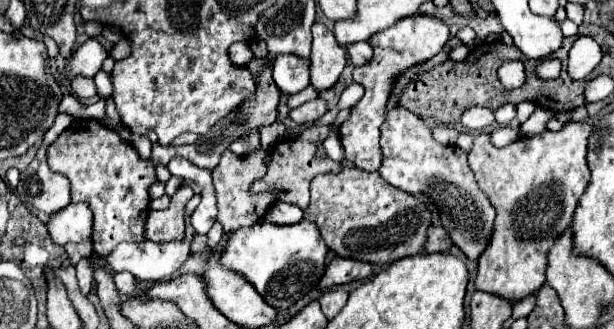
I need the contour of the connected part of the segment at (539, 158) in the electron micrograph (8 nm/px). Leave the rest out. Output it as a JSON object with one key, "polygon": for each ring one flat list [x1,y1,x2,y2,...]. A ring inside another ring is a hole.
{"polygon":[[565,123,557,133,545,131,535,137,519,137,507,147,495,147,489,133,475,137,469,165,497,211,489,247,479,257,477,289,511,301,519,301,541,289,545,283,547,253,557,237,569,229,577,201,589,183,587,141,591,131,593,125,589,123]]}

